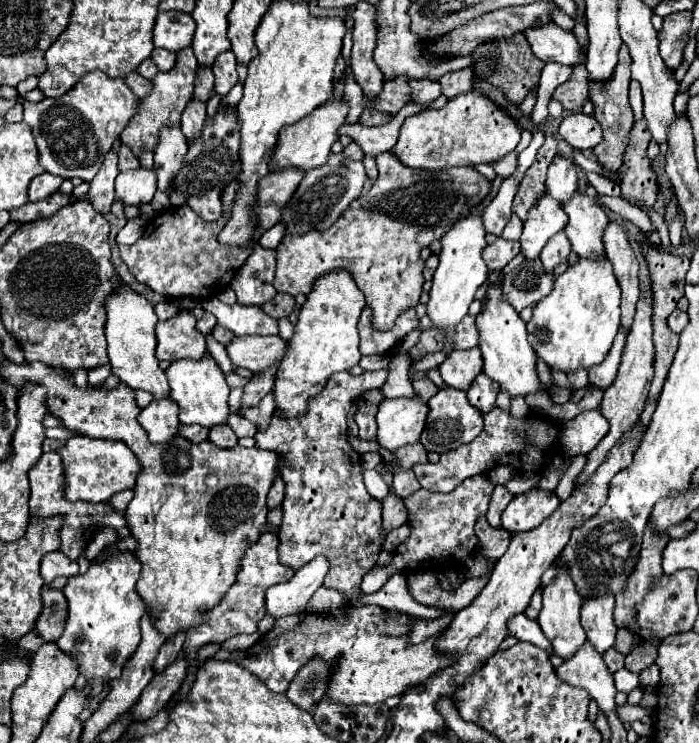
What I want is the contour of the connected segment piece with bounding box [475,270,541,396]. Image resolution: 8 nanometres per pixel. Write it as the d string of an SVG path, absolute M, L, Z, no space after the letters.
M489 272L487 276L487 292L485 292L485 308L477 314L475 324L479 330L479 350L483 354L483 372L497 380L501 388L505 388L511 396L527 396L539 388L539 376L535 370L535 352L527 342L525 322L519 318L513 306L507 304L501 290L501 272Z

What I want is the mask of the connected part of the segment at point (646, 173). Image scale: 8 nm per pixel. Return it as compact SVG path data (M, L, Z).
M639 120L631 128L629 146L623 154L623 164L619 168L621 174L621 196L629 202L643 200L645 206L655 204L657 196L657 180L651 170L651 160L647 158L647 146L651 142L651 132L647 128L647 120Z

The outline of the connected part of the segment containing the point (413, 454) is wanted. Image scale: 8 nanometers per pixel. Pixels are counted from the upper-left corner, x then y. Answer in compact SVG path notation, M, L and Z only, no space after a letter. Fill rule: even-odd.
M415 442L415 444L407 444L403 448L397 448L395 458L397 458L395 468L411 470L415 464L425 464L427 462L427 452L425 452L421 442Z

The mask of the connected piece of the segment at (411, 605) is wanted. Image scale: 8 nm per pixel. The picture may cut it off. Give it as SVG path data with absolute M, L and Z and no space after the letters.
M401 572L393 574L379 592L375 592L375 594L363 594L351 601L351 605L353 606L368 604L381 606L385 610L399 610L399 612L411 614L415 618L425 618L425 620L435 620L435 618L441 618L441 616L447 614L447 610L429 608L429 606L423 606L423 604L415 602L413 596L409 594L407 586L405 586L405 578L403 578Z

